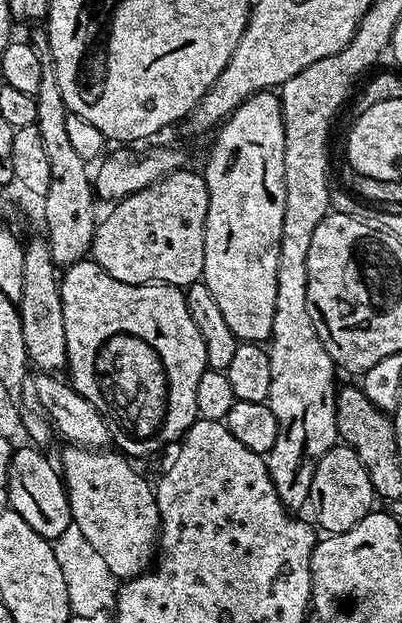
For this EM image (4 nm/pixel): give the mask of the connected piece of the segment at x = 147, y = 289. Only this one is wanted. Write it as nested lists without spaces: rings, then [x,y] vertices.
[[[82,260],[76,262],[74,266],[64,267],[60,279],[61,299],[63,300],[63,333],[67,335],[67,378],[73,389],[79,392],[79,396],[95,404],[95,408],[107,424],[112,445],[130,459],[145,458],[148,454],[163,449],[164,446],[171,445],[172,447],[174,443],[185,437],[185,431],[189,430],[191,424],[198,419],[195,388],[199,388],[199,376],[203,376],[203,372],[207,369],[207,348],[203,348],[203,336],[199,336],[199,328],[195,328],[195,320],[191,320],[191,312],[187,312],[185,290],[179,286],[164,284],[147,286],[123,284],[115,280],[115,276],[108,274],[99,263],[92,260]]]

